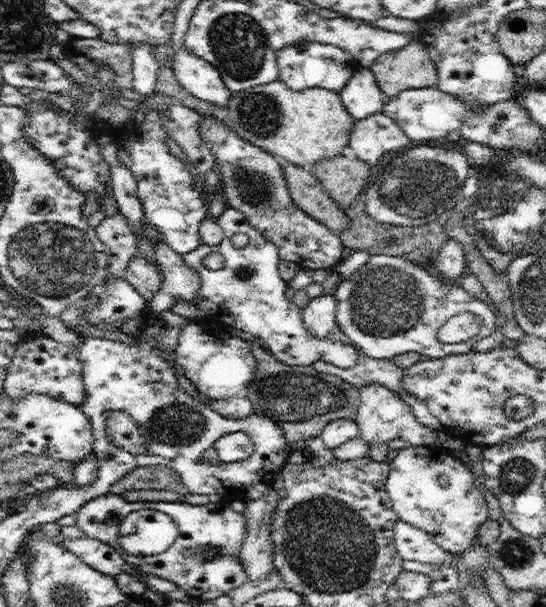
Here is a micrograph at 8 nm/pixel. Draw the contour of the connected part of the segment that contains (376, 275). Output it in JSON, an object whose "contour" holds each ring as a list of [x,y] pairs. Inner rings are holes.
{"contour":[[[371,255],[367,261],[366,265],[363,265],[359,270],[353,272],[349,277],[345,277],[345,279],[341,282],[341,284],[336,287],[331,292],[337,298],[337,309],[336,309],[336,320],[341,328],[341,331],[350,339],[351,343],[353,343],[357,350],[362,353],[365,352],[365,355],[369,355],[375,359],[393,359],[395,355],[401,355],[401,353],[407,353],[408,351],[416,351],[420,353],[420,355],[424,359],[428,358],[446,358],[448,355],[457,355],[464,354],[468,351],[474,349],[475,343],[477,343],[480,339],[484,337],[490,336],[493,333],[494,325],[495,325],[495,313],[491,312],[491,310],[487,307],[486,303],[483,303],[479,298],[476,298],[473,295],[469,295],[458,282],[456,281],[447,281],[443,280],[439,277],[435,277],[431,275],[431,273],[425,268],[421,266],[417,266],[413,262],[403,259],[401,256],[395,255]],[[463,311],[470,311],[475,315],[478,315],[481,318],[481,327],[478,331],[478,334],[473,336],[471,339],[464,341],[463,343],[441,343],[439,339],[437,339],[437,334],[441,326],[454,315],[461,313]]]}

